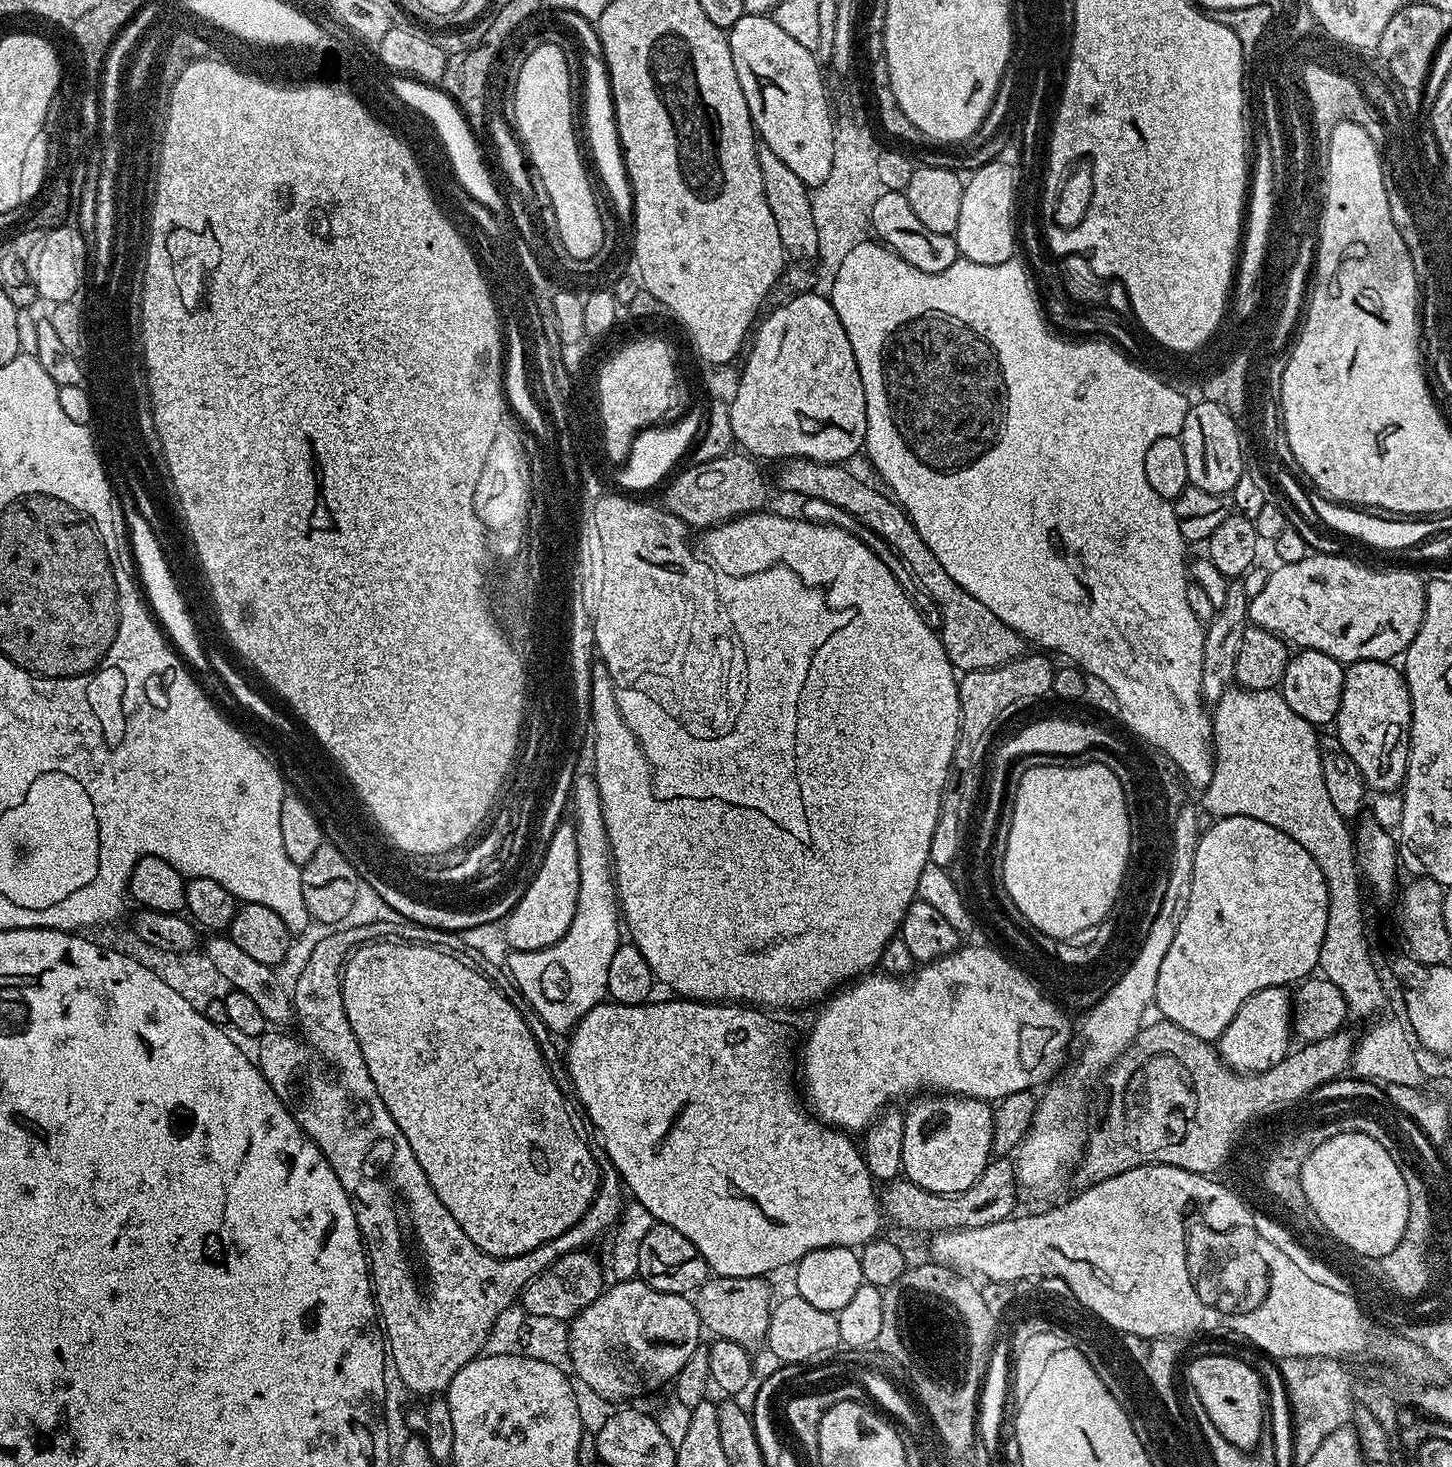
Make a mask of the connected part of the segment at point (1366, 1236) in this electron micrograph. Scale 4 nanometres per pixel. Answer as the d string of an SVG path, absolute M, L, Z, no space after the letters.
M1362 1133L1338 1134L1324 1141L1323 1146L1309 1158L1302 1179L1308 1187L1308 1197L1314 1198L1324 1215L1325 1225L1366 1255L1390 1254L1402 1242L1410 1218L1410 1194L1406 1194L1402 1171L1387 1146Z

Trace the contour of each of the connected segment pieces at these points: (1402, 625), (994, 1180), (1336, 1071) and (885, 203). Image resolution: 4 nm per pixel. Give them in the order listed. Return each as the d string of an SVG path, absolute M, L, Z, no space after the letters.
M1307 554L1301 561L1290 562L1289 564L1281 563L1277 567L1276 569L1273 567L1269 571L1266 578L1266 586L1262 586L1262 594L1251 597L1247 601L1248 616L1252 619L1249 621L1255 627L1267 632L1273 632L1289 645L1295 646L1297 644L1295 646L1297 649L1309 648L1310 650L1318 650L1322 654L1330 654L1330 658L1340 661L1345 666L1359 660L1386 660L1392 662L1397 658L1403 657L1405 650L1410 646L1410 642L1414 642L1414 638L1424 621L1424 611L1428 601L1426 580L1423 580L1418 573L1411 572L1408 568L1392 568L1389 572L1383 572L1380 568L1367 568L1364 564L1355 564L1348 556L1313 556L1313 554Z
M996 1158L988 1163L986 1170L978 1178L978 1182L970 1186L970 1190L962 1190L954 1194L938 1194L930 1190L922 1190L922 1186L909 1180L897 1178L883 1185L878 1199L883 1215L887 1219L889 1216L898 1227L909 1228L912 1232L935 1234L990 1226L994 1222L1009 1219L1017 1211L1016 1192L1018 1193L1018 1185L1013 1165L1007 1159Z
M1160 1018L1157 1024L1149 1023L1147 1026L1141 1027L1140 1033L1134 1038L1134 1042L1126 1049L1117 1060L1112 1064L1106 1073L1108 1079L1108 1113L1104 1116L1104 1121L1100 1124L1100 1129L1096 1133L1087 1137L1084 1154L1080 1157L1079 1164L1074 1169L1074 1180L1080 1183L1081 1189L1088 1188L1091 1184L1098 1182L1106 1182L1106 1178L1114 1178L1118 1174L1122 1174L1126 1170L1134 1170L1138 1166L1145 1164L1169 1164L1170 1166L1178 1166L1182 1170L1190 1170L1191 1172L1199 1172L1201 1174L1219 1173L1225 1153L1228 1153L1229 1141L1232 1141L1233 1133L1241 1126L1246 1126L1253 1122L1259 1121L1261 1118L1272 1118L1275 1112L1284 1114L1293 1106L1299 1105L1301 1101L1307 1098L1316 1088L1335 1081L1337 1078L1343 1077L1349 1071L1352 1063L1352 1054L1354 1051L1354 1036L1348 1033L1348 1030L1335 1032L1330 1038L1322 1038L1321 1040L1307 1041L1297 1050L1289 1051L1282 1062L1278 1062L1278 1066L1274 1066L1265 1072L1257 1072L1255 1074L1244 1074L1236 1072L1228 1067L1220 1058L1219 1051L1209 1041L1198 1038L1194 1034L1190 1034L1190 1030L1182 1030L1182 1026L1172 1024L1170 1021Z
M881 191L874 203L871 231L880 236L887 247L897 252L911 268L917 268L930 274L946 270L958 259L955 235L937 234L927 228L914 214L907 195L904 192Z

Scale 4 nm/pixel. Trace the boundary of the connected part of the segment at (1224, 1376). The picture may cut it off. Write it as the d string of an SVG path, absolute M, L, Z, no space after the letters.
M1200 1356L1186 1370L1186 1376L1197 1391L1207 1419L1214 1422L1226 1442L1245 1450L1261 1443L1266 1432L1266 1393L1260 1373L1251 1363L1236 1356Z

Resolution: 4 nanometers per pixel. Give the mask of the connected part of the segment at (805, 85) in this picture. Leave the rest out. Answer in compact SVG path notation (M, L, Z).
M746 14L742 18L738 18L738 22L734 22L732 28L727 29L728 45L730 46L730 58L734 58L734 70L738 70L738 82L742 82L742 94L746 94L746 106L750 110L750 118L752 126L756 129L759 143L763 147L774 150L774 154L778 154L781 162L786 162L786 167L794 173L798 178L802 178L802 182L808 185L809 189L816 190L821 184L824 184L830 178L831 166L834 165L834 108L830 103L828 105L828 92L824 89L824 76L820 73L822 68L821 61L817 60L816 53L811 48L802 46L802 42L797 42L795 38L790 38L790 34L786 34L786 30L782 30L782 26L778 26L778 22L768 14Z

